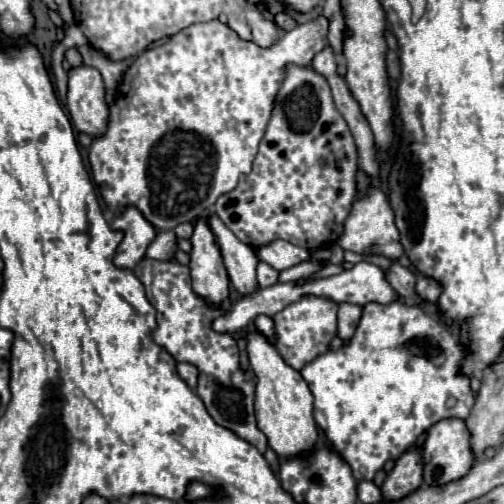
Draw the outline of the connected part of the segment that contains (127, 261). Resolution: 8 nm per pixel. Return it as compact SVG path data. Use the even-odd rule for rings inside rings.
M128 206L124 214L114 218L112 228L124 234L114 256L114 264L124 270L132 270L144 258L148 244L156 236L156 228L134 206Z

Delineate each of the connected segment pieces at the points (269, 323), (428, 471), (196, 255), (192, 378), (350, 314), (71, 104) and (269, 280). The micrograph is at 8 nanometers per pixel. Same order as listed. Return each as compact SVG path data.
M254 318L254 330L258 330L260 334L266 334L266 338L270 338L270 344L276 344L274 338L274 320L272 318Z
M444 418L436 422L424 440L424 482L430 486L442 486L452 480L464 478L474 464L474 452L470 450L470 432L460 418Z
M198 218L190 242L190 272L194 292L214 304L224 304L228 300L230 280L218 244L214 242L214 232L210 226L206 226L206 218Z
M186 362L176 364L176 370L178 370L178 376L194 390L196 388L196 380L198 380L198 370L192 364L186 364Z
M340 304L340 310L338 310L338 338L342 340L350 340L358 322L360 322L360 316L362 316L362 308L356 306L356 304Z
M72 66L68 70L68 112L80 132L100 136L108 122L108 104L104 102L104 82L92 66Z
M260 262L258 264L258 284L260 284L260 288L274 286L276 282L278 282L278 272L274 268L270 268L268 264Z

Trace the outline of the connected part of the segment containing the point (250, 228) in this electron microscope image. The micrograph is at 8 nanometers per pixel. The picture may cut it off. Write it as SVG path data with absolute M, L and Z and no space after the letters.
M288 66L288 74L276 96L274 112L260 142L252 172L242 176L232 192L222 194L214 204L214 210L218 210L224 224L250 248L268 244L274 238L288 240L308 250L326 248L336 240L336 234L342 232L342 222L350 214L350 206L356 198L356 172L358 154L354 138L342 114L334 106L326 78L316 74L312 68Z

